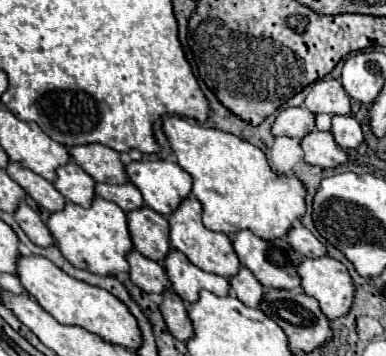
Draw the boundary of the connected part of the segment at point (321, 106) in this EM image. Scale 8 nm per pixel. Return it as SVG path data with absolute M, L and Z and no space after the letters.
M338 79L316 81L304 103L308 111L314 115L316 113L350 115L350 97Z

